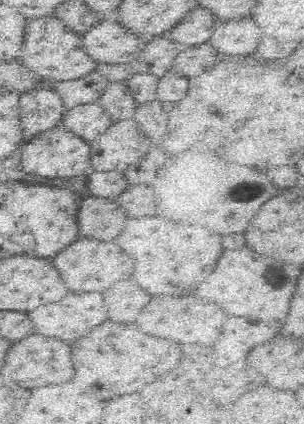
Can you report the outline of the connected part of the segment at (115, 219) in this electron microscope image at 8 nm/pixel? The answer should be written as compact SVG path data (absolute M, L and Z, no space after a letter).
M87 195L78 210L79 236L87 236L91 240L113 240L127 222L127 214L123 210L114 199Z

